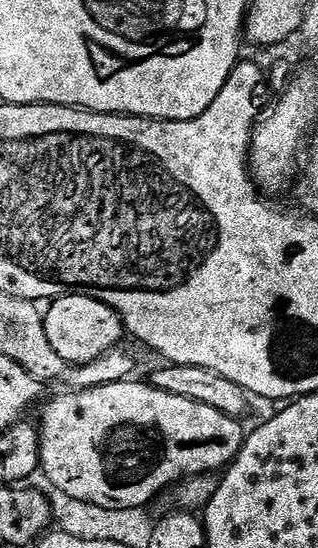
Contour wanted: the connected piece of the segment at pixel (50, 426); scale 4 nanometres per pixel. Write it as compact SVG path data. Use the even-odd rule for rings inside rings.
M134 382L70 389L67 395L56 396L43 409L40 471L46 474L46 483L51 483L69 497L103 506L104 509L141 509L146 502L147 506L157 499L163 487L171 487L190 475L217 472L233 463L244 438L244 430L238 424L241 422L235 416L188 401L188 397L160 393L160 389L151 387L149 382Z

